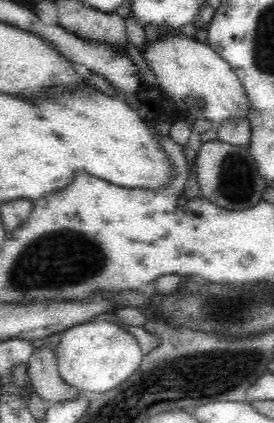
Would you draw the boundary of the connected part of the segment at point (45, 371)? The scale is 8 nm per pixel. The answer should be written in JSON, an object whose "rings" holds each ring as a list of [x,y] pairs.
{"rings":[[[49,347],[34,348],[26,364],[32,390],[47,402],[65,402],[79,396],[80,391],[63,382],[58,371],[56,353]]]}

